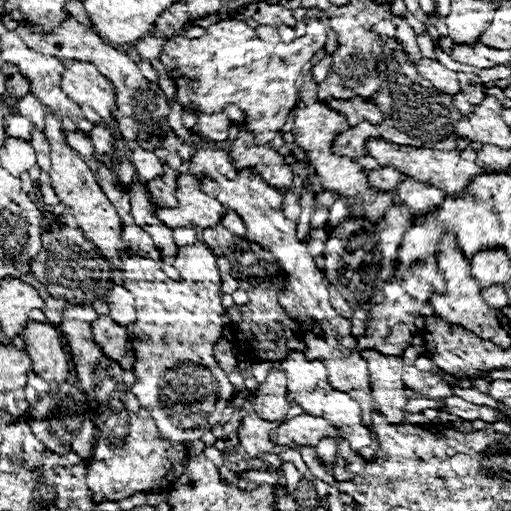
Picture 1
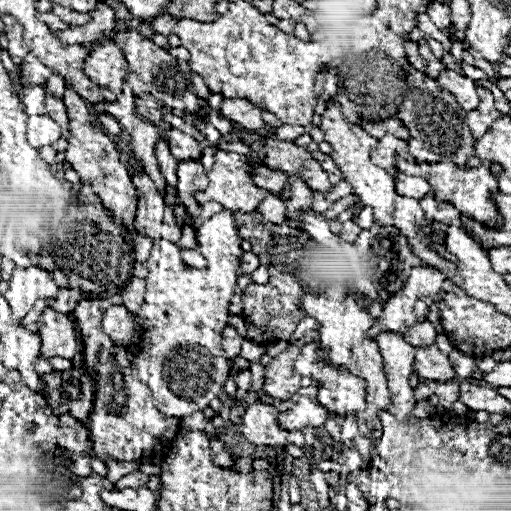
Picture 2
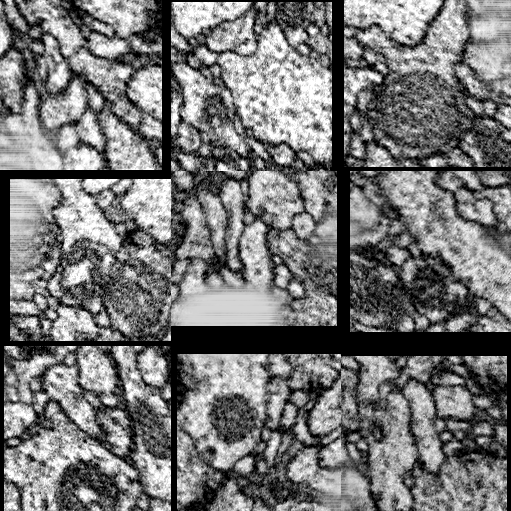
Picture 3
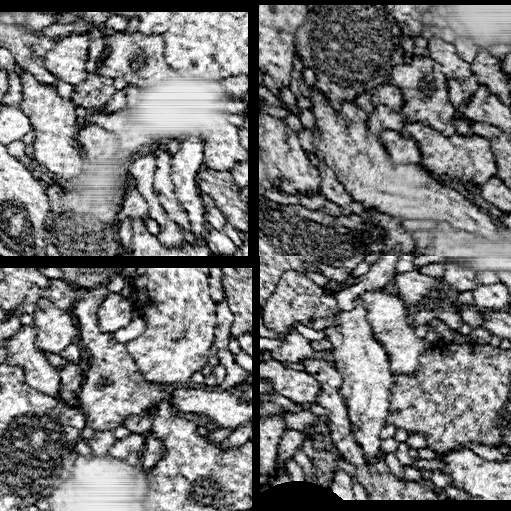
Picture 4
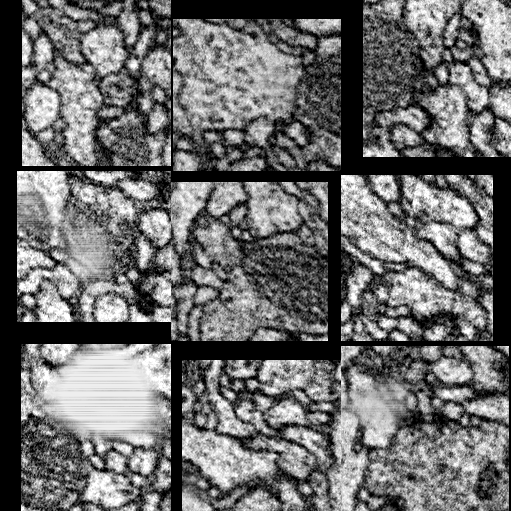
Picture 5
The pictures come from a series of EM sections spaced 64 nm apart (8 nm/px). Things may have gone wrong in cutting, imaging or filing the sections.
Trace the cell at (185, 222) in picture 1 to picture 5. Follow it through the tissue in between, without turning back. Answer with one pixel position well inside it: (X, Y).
(229, 191)

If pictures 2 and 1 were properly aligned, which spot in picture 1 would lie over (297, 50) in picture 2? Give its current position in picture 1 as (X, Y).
(281, 54)

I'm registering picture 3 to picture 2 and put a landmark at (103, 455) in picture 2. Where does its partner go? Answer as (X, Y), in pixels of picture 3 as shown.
(145, 496)

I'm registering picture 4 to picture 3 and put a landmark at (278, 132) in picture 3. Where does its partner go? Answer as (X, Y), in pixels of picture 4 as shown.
(219, 62)

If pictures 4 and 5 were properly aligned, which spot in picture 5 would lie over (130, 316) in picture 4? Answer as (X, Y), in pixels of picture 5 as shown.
(126, 311)

